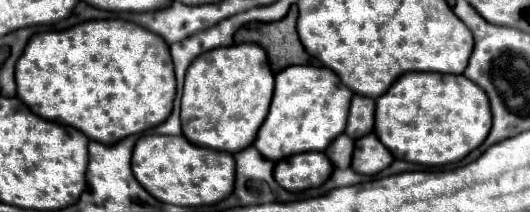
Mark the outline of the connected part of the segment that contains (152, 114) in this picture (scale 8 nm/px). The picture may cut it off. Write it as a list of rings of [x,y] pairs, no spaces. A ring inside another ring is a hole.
[[[90,20],[90,22],[82,22],[70,30],[64,32],[40,32],[34,34],[28,42],[28,46],[24,48],[24,54],[20,56],[20,60],[16,62],[16,90],[18,90],[18,98],[34,112],[40,114],[46,120],[52,122],[62,122],[68,124],[80,132],[84,132],[90,140],[96,142],[104,142],[104,144],[116,144],[120,138],[126,138],[130,134],[138,134],[138,132],[146,132],[154,126],[160,126],[172,112],[172,102],[176,96],[176,78],[174,78],[174,66],[172,66],[172,58],[170,58],[170,50],[168,44],[152,34],[150,30],[144,30],[142,26],[136,26],[132,22],[126,20]]]

